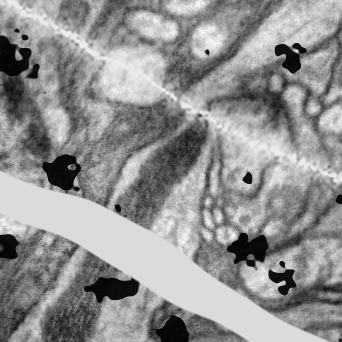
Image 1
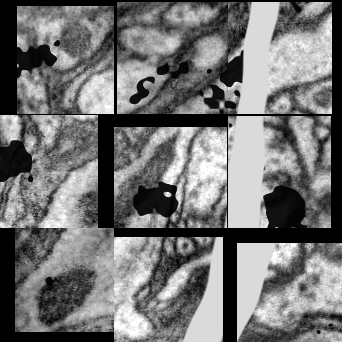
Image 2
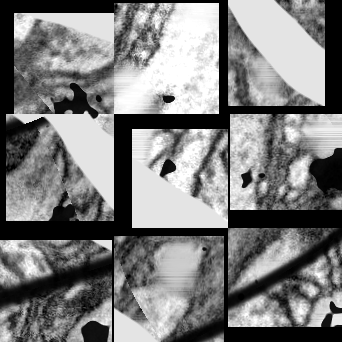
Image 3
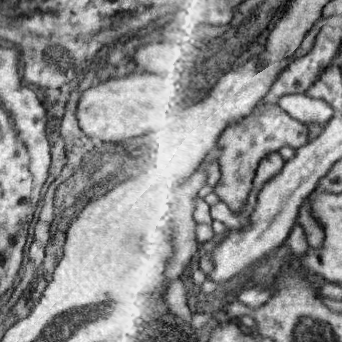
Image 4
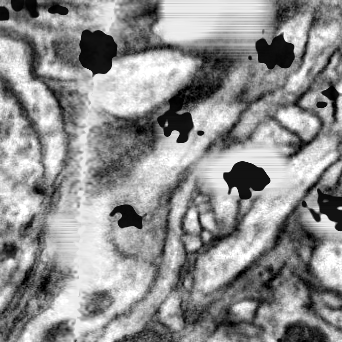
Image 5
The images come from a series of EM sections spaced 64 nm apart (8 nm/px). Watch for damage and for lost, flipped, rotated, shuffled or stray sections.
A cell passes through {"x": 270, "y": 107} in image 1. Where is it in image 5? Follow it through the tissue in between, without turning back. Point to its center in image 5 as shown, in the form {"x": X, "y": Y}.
{"x": 272, "y": 138}

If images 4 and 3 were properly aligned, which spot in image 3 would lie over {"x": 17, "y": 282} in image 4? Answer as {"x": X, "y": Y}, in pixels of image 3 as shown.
{"x": 125, "y": 48}

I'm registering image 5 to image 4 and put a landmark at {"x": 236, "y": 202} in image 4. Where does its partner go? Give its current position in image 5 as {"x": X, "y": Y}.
{"x": 225, "y": 211}

